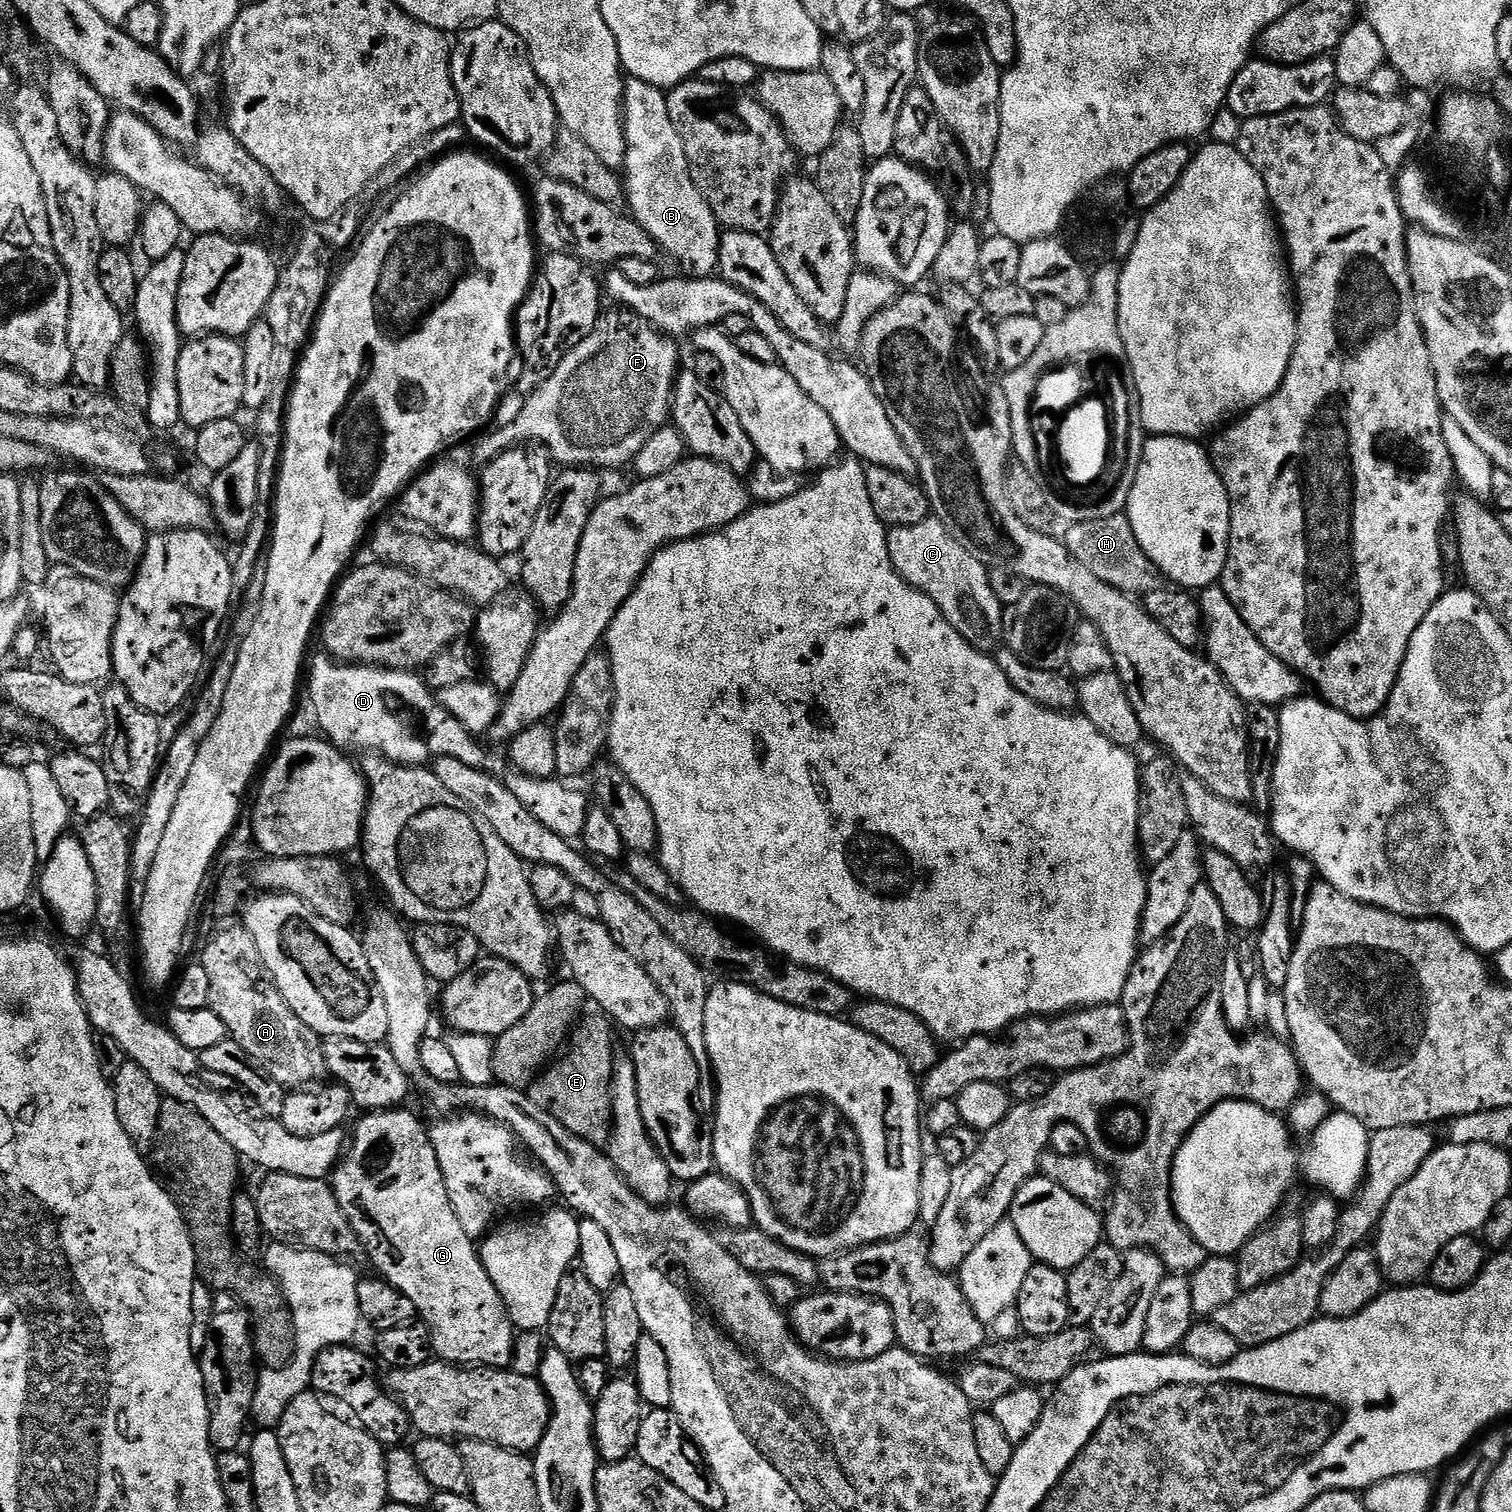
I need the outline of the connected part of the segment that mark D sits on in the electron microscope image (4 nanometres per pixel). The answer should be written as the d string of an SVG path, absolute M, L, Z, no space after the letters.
M320 654L320 657L312 664L312 673L307 673L308 696L312 699L312 712L320 723L319 731L331 743L341 750L348 748L368 748L369 753L377 756L385 756L396 764L407 764L409 766L428 766L433 761L440 760L443 756L458 758L458 762L466 762L466 766L474 766L474 770L490 772L494 776L502 777L505 786L510 794L518 797L518 802L542 822L542 826L554 830L554 834L567 836L569 838L580 838L584 835L586 818L590 801L580 792L567 788L559 779L538 780L533 776L526 776L519 770L509 770L510 764L503 755L491 752L488 748L480 745L481 741L454 718L454 714L447 712L440 704L437 693L424 685L423 679L415 671L396 672L393 668L374 668L366 664L345 664L334 662L327 654Z

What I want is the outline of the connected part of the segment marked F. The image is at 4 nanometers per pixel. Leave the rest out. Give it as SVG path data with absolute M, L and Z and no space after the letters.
M612 310L609 314L601 315L600 321L594 326L594 330L582 342L578 342L578 346L574 346L574 350L570 350L570 354L566 354L566 358L562 358L562 362L558 366L558 370L554 370L554 374L550 374L550 378L546 378L546 382L542 382L542 386L538 386L538 390L534 390L527 397L528 400L520 408L520 413L513 418L509 424L501 426L497 432L492 432L480 445L476 448L476 456L481 460L481 465L487 466L492 460L498 458L509 449L521 446L536 445L545 449L549 456L557 465L564 468L591 468L593 470L605 470L604 468L620 468L623 464L631 465L635 461L638 450L642 450L642 446L646 446L646 442L650 442L650 438L654 438L654 434L658 429L665 427L669 423L672 414L672 393L676 390L676 379L682 371L680 365L680 348L675 339L659 332L649 320L643 320L638 314L627 310Z

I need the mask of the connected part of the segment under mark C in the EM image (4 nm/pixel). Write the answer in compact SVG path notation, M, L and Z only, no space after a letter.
M935 518L923 520L914 526L888 528L887 534L890 562L896 573L911 588L917 588L922 594L930 597L938 606L942 618L946 618L946 622L950 622L950 626L954 630L958 630L958 634L962 634L962 638L966 638L966 642L970 646L974 646L974 650L989 654L995 653L1001 647L1004 638L1006 608L1005 605L1001 604L1000 599L994 594L994 590L990 586L988 565L978 562L978 558L974 558L974 554L970 554L970 550L963 548L950 534L950 530L946 530L944 523Z

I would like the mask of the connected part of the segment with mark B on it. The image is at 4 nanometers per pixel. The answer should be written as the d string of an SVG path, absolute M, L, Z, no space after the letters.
M629 77L624 87L627 157L624 159L625 193L633 219L652 240L685 269L700 279L719 267L721 225L693 180L685 143L670 118L665 91Z

